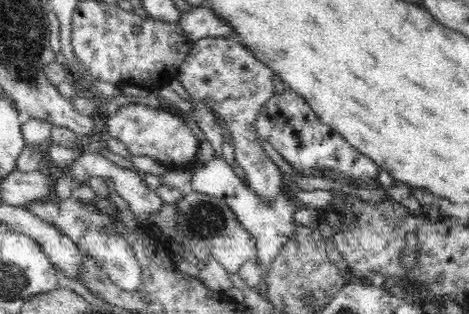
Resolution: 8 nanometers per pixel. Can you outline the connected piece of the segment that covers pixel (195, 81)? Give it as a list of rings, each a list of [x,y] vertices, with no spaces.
[[[234,35],[193,41],[190,54],[177,70],[177,79],[193,101],[204,102],[226,122],[233,139],[235,160],[246,172],[249,189],[266,203],[276,200],[281,192],[282,178],[286,176],[264,153],[255,127],[260,109],[276,94],[272,78],[273,70],[258,61]]]

